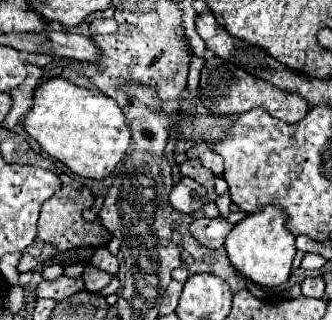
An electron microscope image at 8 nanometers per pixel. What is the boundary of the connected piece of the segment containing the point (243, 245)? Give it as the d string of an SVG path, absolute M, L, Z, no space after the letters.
M265 205L261 211L255 211L251 215L247 215L245 219L241 219L237 225L233 225L231 233L225 239L225 251L227 257L231 261L231 265L243 273L247 279L259 283L261 287L279 287L289 279L291 273L291 265L295 259L295 235L287 229L287 213L283 213L283 209L277 209L275 205Z

